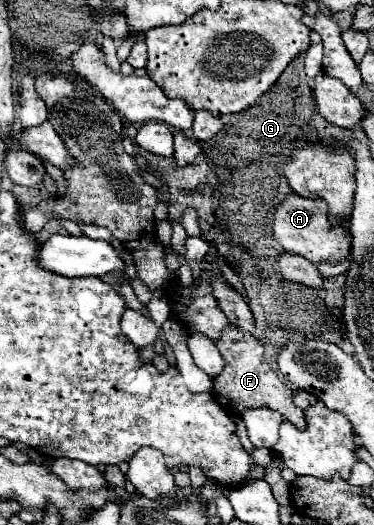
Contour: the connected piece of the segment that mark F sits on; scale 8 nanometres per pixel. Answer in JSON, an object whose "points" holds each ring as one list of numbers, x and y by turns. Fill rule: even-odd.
{"points":[[226,326,226,330,222,330,222,336,216,342,216,346,218,346,226,366,220,372,220,376,214,378,212,396,230,416,240,416,244,410,250,410,250,408,272,408,272,410,280,412,288,422,292,422,298,430,306,428,304,410,294,406,290,388,270,370,268,362,264,362,264,348,254,336,242,334,242,330,238,330,234,326]]}

